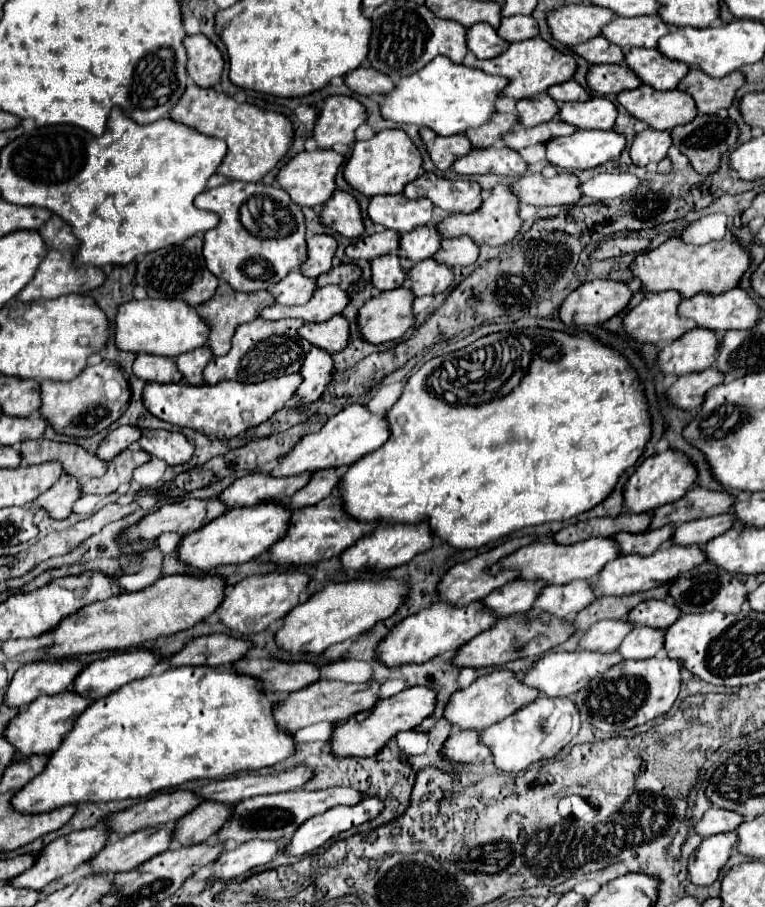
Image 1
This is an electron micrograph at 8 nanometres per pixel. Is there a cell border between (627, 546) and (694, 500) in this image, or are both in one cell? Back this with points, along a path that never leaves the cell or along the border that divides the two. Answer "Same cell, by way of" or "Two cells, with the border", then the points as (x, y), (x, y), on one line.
Two cells, with the border (648, 530), (660, 529), (661, 527), (670, 524), (673, 524), (674, 526)

